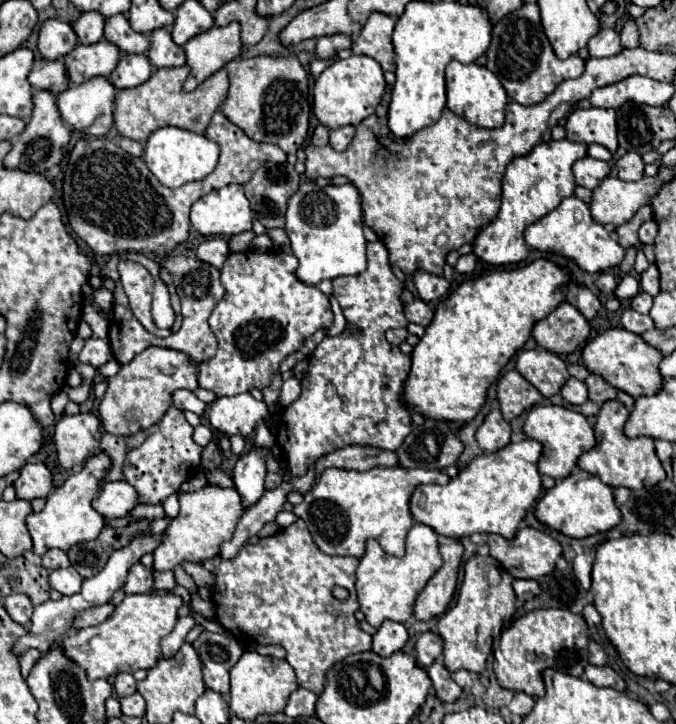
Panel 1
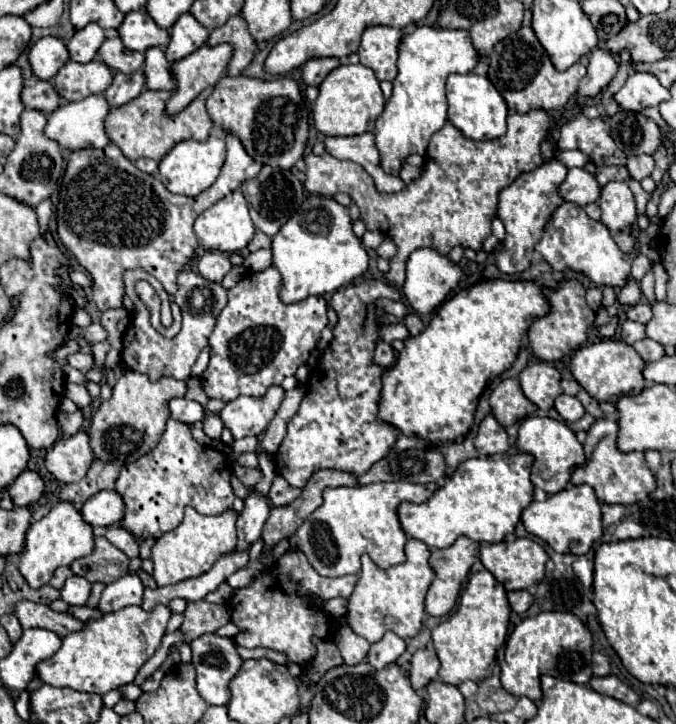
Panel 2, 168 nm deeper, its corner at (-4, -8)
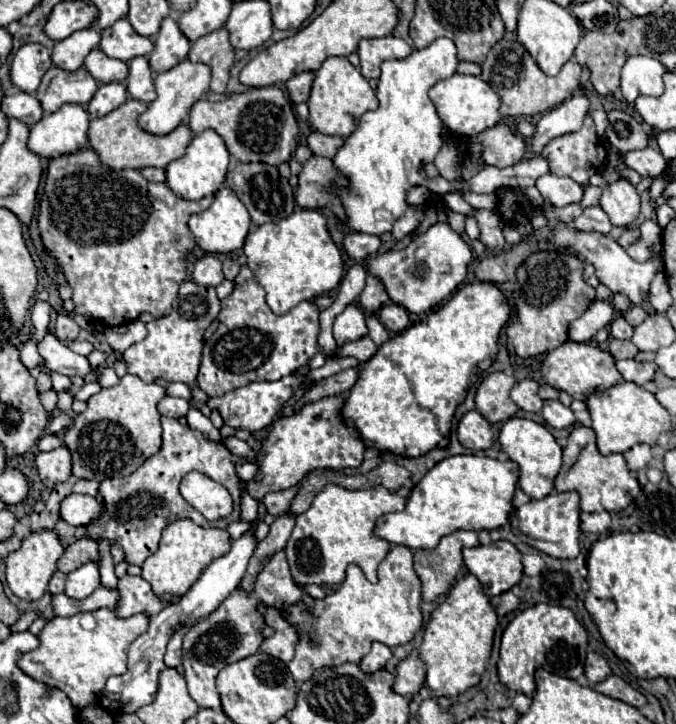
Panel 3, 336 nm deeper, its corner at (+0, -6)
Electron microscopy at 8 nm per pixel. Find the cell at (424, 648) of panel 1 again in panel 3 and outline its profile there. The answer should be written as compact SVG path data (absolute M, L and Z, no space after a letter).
M418 656L404 658L396 668L394 690L402 696L414 696L426 680L426 664Z

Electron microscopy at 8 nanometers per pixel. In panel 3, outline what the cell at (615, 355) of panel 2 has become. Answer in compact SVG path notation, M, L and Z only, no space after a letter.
M572 340L548 352L546 360L542 362L542 376L550 386L568 392L574 400L588 400L592 392L608 390L622 382L622 376L616 370L616 362L610 352L600 350L596 344L590 342L572 342Z

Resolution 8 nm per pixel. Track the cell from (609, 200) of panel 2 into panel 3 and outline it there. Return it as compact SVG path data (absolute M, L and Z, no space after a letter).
M618 180L604 186L600 206L610 216L612 226L630 226L640 212L640 196L630 182Z

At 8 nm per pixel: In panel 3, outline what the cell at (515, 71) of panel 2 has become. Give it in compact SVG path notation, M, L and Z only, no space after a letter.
M502 38L496 42L482 64L482 80L492 86L492 90L502 98L500 114L510 118L532 116L538 112L546 112L558 104L562 104L568 96L572 96L580 86L582 66L572 58L568 60L556 76L548 76L540 70L536 60L518 40Z

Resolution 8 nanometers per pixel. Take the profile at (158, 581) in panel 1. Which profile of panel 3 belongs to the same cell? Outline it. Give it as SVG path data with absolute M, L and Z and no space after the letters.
M82 538L82 540L76 540L74 544L68 546L68 552L60 558L58 570L68 574L86 562L96 562L96 560L100 560L98 542L92 538Z

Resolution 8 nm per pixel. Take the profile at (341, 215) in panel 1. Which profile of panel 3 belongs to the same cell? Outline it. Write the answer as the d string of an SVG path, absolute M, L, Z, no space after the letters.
M296 208L292 216L284 218L278 224L264 224L256 230L252 230L246 238L244 252L248 256L248 264L256 270L256 278L266 288L266 302L276 314L284 314L292 306L296 306L302 300L312 300L320 294L328 294L336 290L346 274L344 258L340 246L332 240L328 232L328 218L320 210L312 208Z

